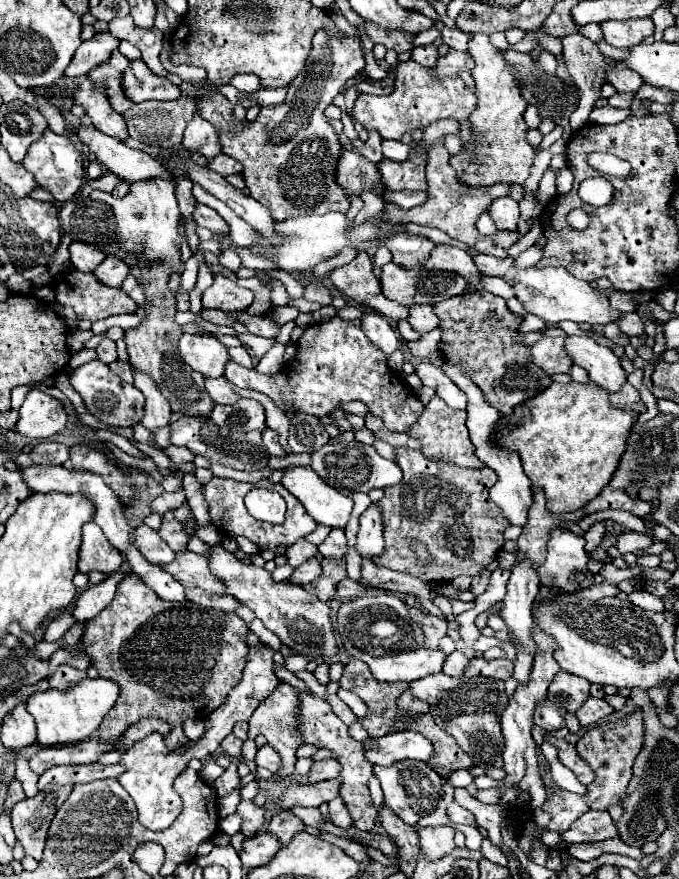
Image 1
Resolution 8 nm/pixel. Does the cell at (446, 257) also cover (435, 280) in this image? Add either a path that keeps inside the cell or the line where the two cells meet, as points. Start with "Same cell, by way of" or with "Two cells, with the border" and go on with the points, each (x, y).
Two cells, with the border (424, 268), (457, 274), (459, 275), (459, 277), (462, 277), (467, 282), (469, 288)

